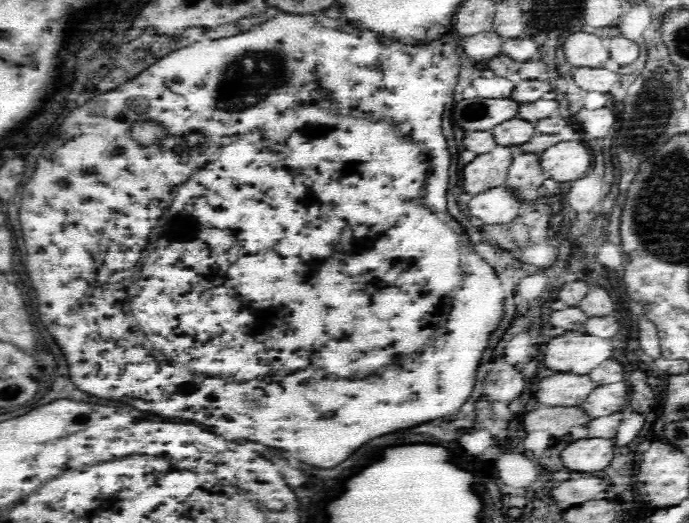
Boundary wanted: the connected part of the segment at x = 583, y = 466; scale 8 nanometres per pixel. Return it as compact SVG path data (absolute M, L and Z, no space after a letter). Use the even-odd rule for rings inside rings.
M582 438L562 450L562 462L576 472L598 472L612 460L614 444L606 438Z

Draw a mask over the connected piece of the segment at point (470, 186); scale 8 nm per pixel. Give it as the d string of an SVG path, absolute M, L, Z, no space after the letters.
M496 146L492 152L478 156L464 168L464 188L468 194L476 196L486 190L506 186L508 170L512 166L510 148Z

